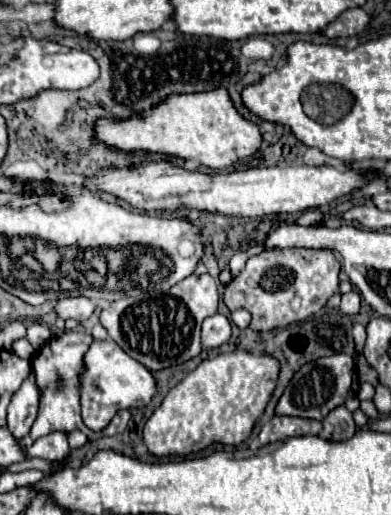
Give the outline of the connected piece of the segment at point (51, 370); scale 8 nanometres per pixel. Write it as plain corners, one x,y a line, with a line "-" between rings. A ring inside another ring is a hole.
64,331
56,337
52,337
46,343
48,346
42,347
33,359
32,370
40,388
41,396
36,421
34,421
30,433
20,441
22,449
28,449
38,437
44,437
44,435
54,433
54,431
70,433
74,429
80,429
88,435
90,441
96,441
98,437
116,435
116,433
122,433
126,429
126,423
130,419
128,409
118,411
116,417
110,421
110,425
106,429
102,429
100,433
90,431
80,417
80,371
84,371
84,351
88,351
92,341
94,341
94,337
84,333
84,331
-
58,379
62,379
62,381
58,381

